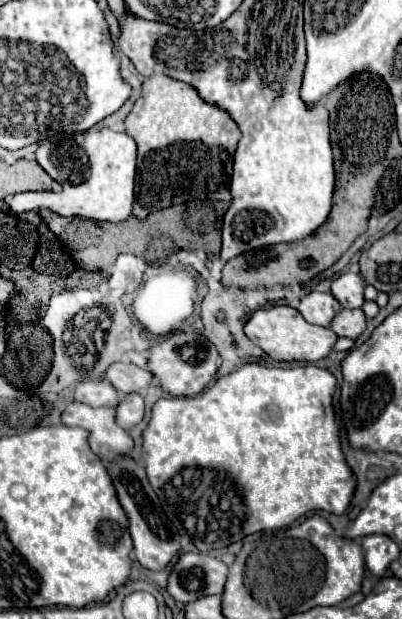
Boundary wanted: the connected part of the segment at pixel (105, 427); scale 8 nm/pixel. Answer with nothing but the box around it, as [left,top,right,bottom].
[61,403,133,461]

